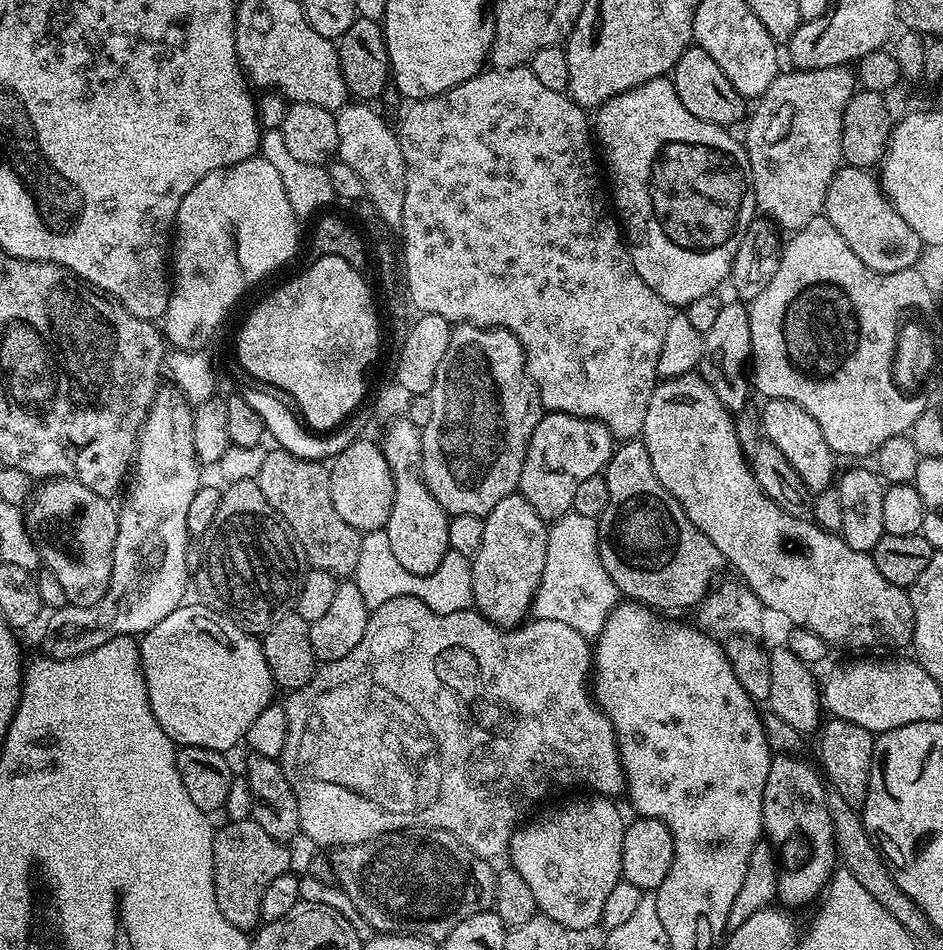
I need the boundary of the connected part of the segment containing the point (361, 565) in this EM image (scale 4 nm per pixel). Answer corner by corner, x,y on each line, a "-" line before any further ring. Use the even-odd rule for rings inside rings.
384,530
361,535
354,582
358,590
362,590
362,598
366,598
366,606
369,610
399,596
418,598
438,614
467,612
473,607
472,562
469,557
449,550
442,558
438,570
434,570
430,575
410,574
410,570
406,570
406,566
402,566
402,562
394,558
394,550
390,550
390,538

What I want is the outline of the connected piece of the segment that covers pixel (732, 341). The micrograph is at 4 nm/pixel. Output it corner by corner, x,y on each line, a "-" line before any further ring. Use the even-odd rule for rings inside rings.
732,298
729,304
728,301
721,303
720,313
718,314
718,319
714,321
714,326
710,326
710,330
706,330
703,333
704,353
700,359
699,375
704,377
704,380
710,386
710,390
714,390
714,394
718,394
718,402
722,402
724,408
733,414
739,414
741,410
749,407
750,404
750,400
748,400
748,388
750,392
750,384
746,379
746,369
749,367
752,355
748,304
736,298

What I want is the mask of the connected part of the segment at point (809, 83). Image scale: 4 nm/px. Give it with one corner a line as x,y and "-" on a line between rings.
848,66
791,71
776,76
770,82
770,90
755,101
756,109
751,109
746,120
748,129
742,135
748,150
756,207
777,229
785,228
788,234
797,232
824,211
826,190
842,166
842,114
846,114
850,98
858,91
855,71

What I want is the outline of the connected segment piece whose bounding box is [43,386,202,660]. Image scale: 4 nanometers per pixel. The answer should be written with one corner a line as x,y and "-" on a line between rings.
175,386
161,387
157,392
152,409
148,412
148,417
144,423
144,428
140,432
140,441
136,444
136,459
134,467
130,472
130,479
126,484
126,491
123,493
124,501
119,501
116,517
118,518
118,538
114,542
114,562
112,563
112,577
110,578
110,586
106,590
106,594
97,604
87,606
76,606
71,609
72,613
64,620
64,640
48,640
44,644
43,651
49,656
53,656
56,660
65,660
66,658
74,658
86,654
90,650
94,650
98,646
102,646
106,642
110,642
110,638
115,636
131,636
143,634
151,630
154,626
158,626
158,622
162,622
162,618
166,618
166,614
170,614
175,608
181,607
185,603
188,588
190,592
190,573
186,568
185,553
186,546
189,542
188,527
186,526
186,514
190,507
190,502
194,498
194,494
202,487
202,479
200,480
201,465
195,454
194,434
192,433
192,415
193,405

